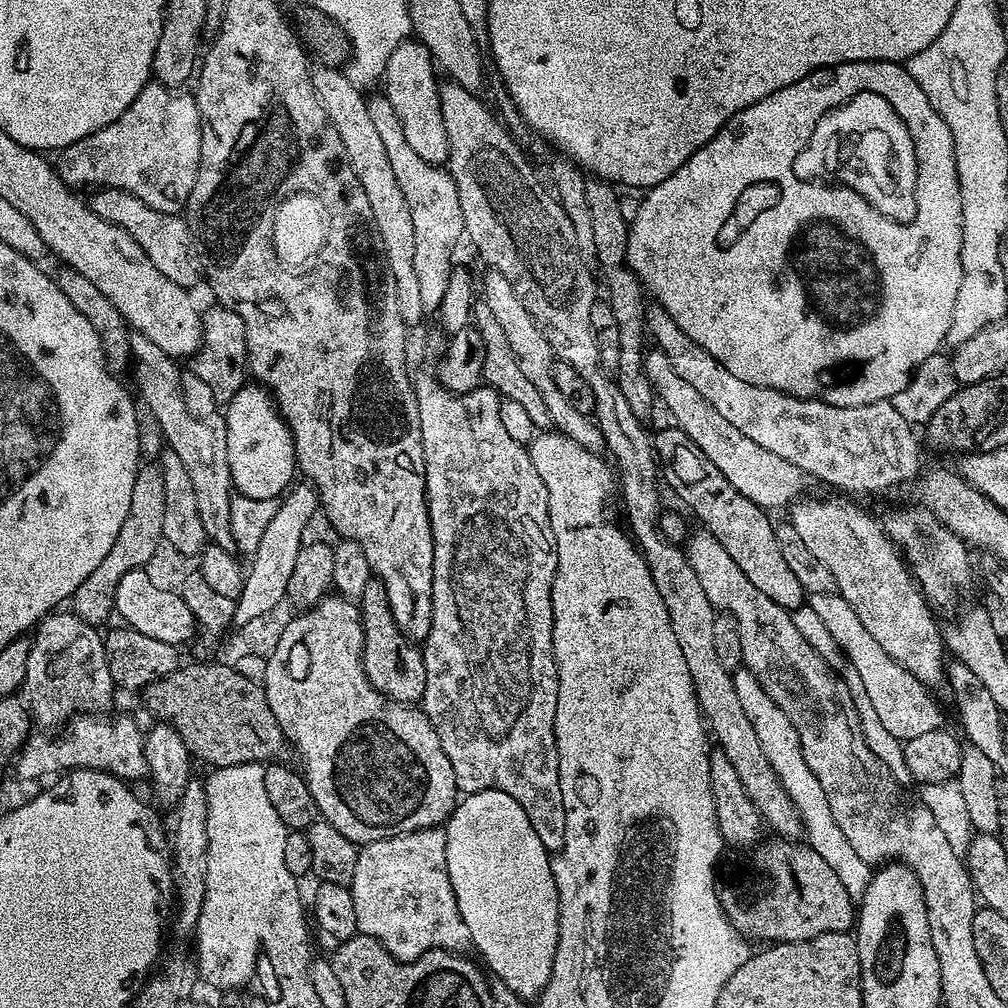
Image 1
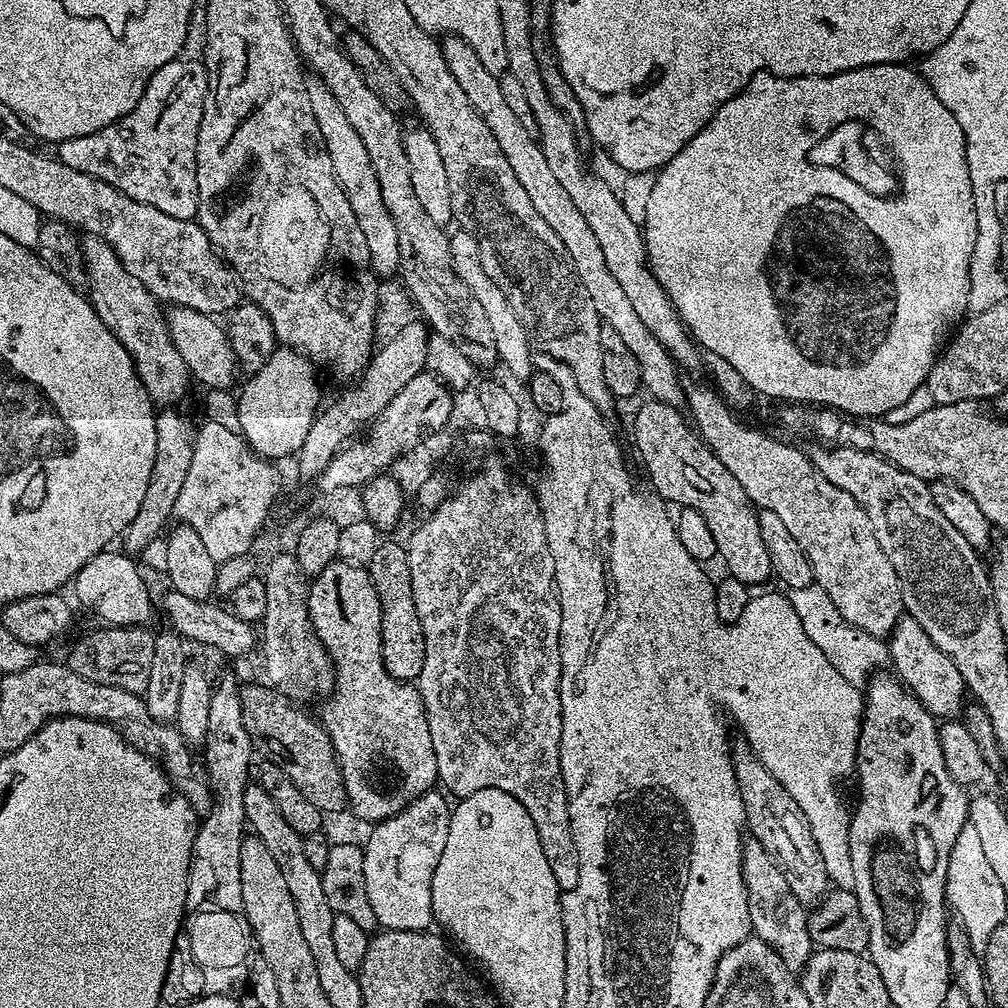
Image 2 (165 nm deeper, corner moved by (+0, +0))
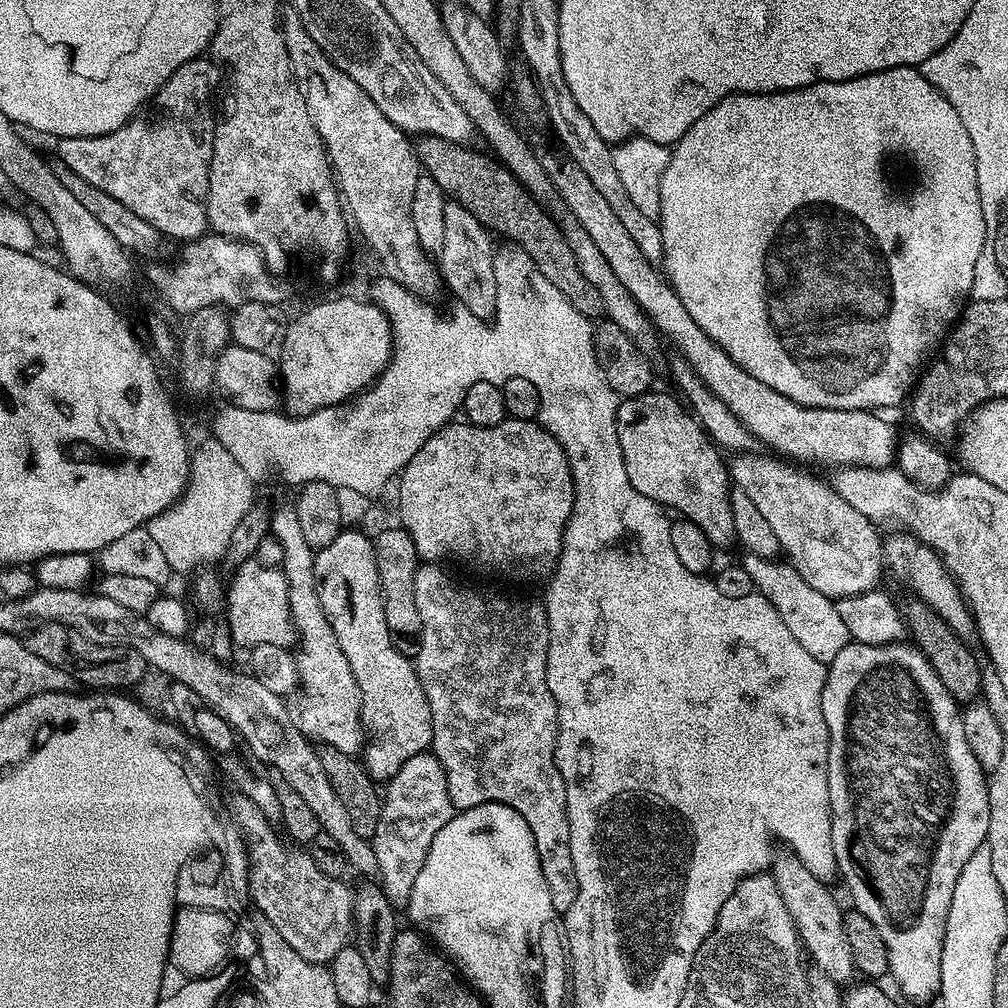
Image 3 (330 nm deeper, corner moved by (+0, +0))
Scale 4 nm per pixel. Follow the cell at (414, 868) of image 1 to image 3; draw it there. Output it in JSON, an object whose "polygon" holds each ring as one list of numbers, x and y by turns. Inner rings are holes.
{"polygon":[[431,751,414,754,414,758,410,758,410,762,406,762,402,770,398,770,398,774,387,781,376,833,370,839,380,863,378,876,389,900,407,901,411,897,414,884,418,882,418,872,426,862,438,830,442,830,442,826,446,826,453,815,444,768]]}

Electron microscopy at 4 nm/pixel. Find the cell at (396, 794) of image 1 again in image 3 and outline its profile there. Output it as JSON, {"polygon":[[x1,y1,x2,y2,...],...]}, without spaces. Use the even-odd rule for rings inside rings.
{"polygon":[[341,530,330,546,316,552,314,578,322,610,326,610,330,626,334,626,334,638,338,638,338,646,342,646,342,654,346,654,360,687,360,714,366,737,362,763,373,780,387,782,414,754,431,749,432,715,415,663,398,651,390,626,386,626,373,537,363,530,350,531,354,530]]}

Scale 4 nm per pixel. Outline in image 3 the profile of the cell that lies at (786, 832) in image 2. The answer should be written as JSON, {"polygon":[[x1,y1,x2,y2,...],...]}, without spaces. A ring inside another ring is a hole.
{"polygon":[[797,858,790,860,775,861,776,885,780,890,780,897,786,902,790,910,793,922,796,923,796,930,800,933,803,947,810,957,811,963,819,971,838,985,844,986,851,976,857,975,856,959,854,950,850,950,850,938,844,925,846,915,845,909,840,909,840,904,836,901,836,896,827,888,825,881,821,877,812,873,811,868]]}

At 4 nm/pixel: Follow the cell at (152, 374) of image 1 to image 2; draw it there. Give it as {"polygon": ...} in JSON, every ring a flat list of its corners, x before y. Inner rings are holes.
{"polygon":[[85,235,82,240,84,249,84,269,88,286,86,295,92,301,92,309,102,318,102,322,126,346,136,367,142,386,146,386,148,397,160,406,172,406,188,392,190,373,182,354,174,346,168,333,165,313,156,297,150,295,146,286,122,266,118,254,102,238],[160,308,161,312,160,312]]}

